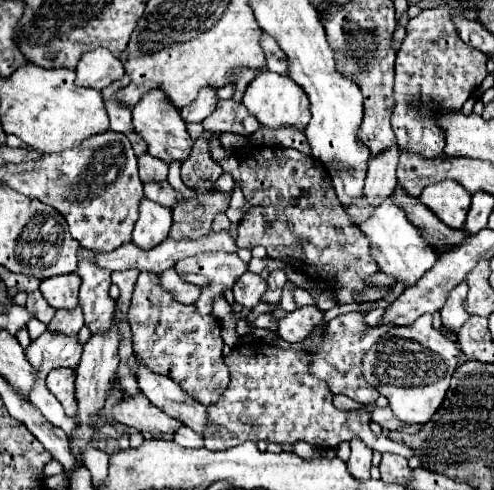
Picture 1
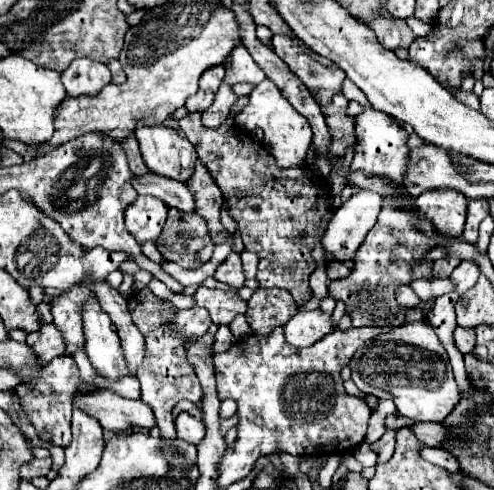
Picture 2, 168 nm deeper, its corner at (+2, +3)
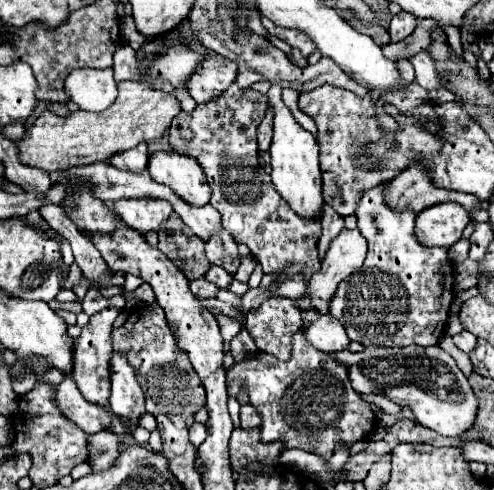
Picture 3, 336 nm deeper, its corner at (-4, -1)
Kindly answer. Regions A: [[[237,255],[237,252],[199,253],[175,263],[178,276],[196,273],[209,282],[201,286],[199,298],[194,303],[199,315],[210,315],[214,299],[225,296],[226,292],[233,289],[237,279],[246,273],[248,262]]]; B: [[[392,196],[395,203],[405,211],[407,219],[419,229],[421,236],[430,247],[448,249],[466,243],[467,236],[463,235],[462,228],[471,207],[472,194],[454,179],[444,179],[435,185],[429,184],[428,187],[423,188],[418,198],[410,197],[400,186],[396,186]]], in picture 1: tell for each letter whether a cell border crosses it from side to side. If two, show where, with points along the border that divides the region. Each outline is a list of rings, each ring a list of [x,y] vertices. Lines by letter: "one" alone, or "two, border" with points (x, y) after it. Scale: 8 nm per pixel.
A: one
B: two, border (418, 197), (441, 221), (461, 230)

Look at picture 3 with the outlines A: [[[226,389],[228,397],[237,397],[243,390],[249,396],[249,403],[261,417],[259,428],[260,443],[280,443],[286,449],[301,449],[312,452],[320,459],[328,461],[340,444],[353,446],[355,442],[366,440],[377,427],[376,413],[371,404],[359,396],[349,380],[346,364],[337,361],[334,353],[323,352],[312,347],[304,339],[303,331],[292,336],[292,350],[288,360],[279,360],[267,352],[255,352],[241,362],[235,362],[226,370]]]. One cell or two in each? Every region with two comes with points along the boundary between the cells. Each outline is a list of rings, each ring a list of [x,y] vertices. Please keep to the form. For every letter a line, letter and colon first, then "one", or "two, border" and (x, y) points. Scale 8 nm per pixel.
A: one

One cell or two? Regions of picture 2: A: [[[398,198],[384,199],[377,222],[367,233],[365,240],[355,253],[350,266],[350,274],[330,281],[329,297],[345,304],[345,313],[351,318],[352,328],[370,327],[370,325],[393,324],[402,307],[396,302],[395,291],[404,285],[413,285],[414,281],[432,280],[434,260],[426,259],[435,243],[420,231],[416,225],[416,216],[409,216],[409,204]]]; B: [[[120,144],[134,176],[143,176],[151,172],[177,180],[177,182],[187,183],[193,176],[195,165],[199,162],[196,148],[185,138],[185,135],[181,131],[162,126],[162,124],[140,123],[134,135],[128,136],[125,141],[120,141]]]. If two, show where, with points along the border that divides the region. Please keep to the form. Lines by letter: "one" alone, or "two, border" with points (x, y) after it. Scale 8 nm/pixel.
A: one
B: two, border (134, 134), (138, 141), (142, 160), (150, 171)

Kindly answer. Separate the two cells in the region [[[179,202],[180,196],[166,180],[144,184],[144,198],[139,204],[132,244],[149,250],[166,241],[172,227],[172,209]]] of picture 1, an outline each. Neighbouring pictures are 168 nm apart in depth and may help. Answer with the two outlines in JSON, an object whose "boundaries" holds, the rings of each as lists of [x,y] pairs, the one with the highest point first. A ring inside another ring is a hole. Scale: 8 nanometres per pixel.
{"boundaries":[[[[166,180],[160,183],[149,182],[144,184],[144,198],[155,201],[167,209],[175,208],[180,202],[180,196]]],[[[143,198],[131,242],[141,250],[154,249],[166,241],[172,227],[172,209]]]]}

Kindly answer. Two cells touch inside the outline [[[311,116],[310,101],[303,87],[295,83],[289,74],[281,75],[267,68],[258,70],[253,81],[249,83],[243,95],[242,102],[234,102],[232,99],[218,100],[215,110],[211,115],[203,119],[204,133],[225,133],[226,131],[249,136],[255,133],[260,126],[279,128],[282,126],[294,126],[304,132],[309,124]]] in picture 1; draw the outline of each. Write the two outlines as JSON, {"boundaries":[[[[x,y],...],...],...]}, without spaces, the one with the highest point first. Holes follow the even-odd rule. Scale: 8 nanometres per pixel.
{"boundaries":[[[[267,68],[258,70],[253,81],[249,83],[243,95],[243,106],[258,119],[260,126],[279,128],[282,126],[294,126],[304,132],[309,124],[311,111],[310,101],[303,87],[295,83],[289,74],[281,75]]],[[[232,99],[218,100],[215,110],[203,119],[204,133],[225,133],[226,131],[249,136],[260,127],[256,117],[246,110],[243,102],[234,102]]]]}

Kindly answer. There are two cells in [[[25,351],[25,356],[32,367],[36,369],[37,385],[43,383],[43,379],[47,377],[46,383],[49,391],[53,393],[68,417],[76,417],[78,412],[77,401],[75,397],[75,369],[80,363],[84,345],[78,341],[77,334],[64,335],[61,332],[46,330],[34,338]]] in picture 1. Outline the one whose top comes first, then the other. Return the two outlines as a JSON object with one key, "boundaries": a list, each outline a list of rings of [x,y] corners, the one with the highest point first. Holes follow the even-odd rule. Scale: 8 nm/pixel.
{"boundaries":[[[[46,330],[34,338],[25,351],[25,356],[36,369],[37,385],[43,383],[49,371],[54,368],[78,367],[84,345],[78,341],[77,334],[64,335],[61,332]]],[[[54,368],[49,371],[46,383],[49,391],[53,393],[68,417],[76,417],[78,412],[75,397],[75,369],[74,368]]]]}

